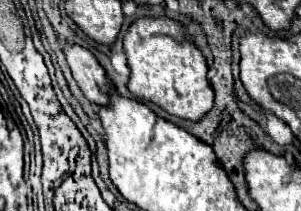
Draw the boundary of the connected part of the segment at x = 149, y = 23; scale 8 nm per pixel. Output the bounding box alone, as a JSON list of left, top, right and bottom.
[124,18,214,120]

